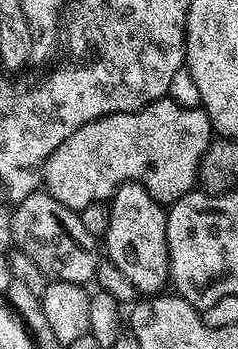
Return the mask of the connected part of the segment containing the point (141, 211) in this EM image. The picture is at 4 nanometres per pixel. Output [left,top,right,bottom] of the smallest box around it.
[103,183,170,296]

